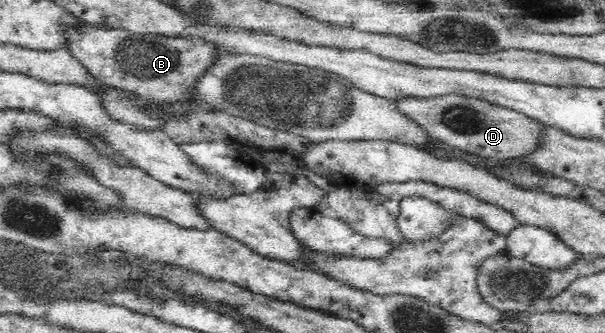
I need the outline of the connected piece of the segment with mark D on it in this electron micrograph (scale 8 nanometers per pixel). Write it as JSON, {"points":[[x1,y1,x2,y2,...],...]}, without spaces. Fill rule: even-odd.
{"points":[[447,93,429,98,407,98,394,101,401,112,416,120,427,134,464,152,493,162,527,158,544,141,547,124,518,110,511,110,489,100]]}

